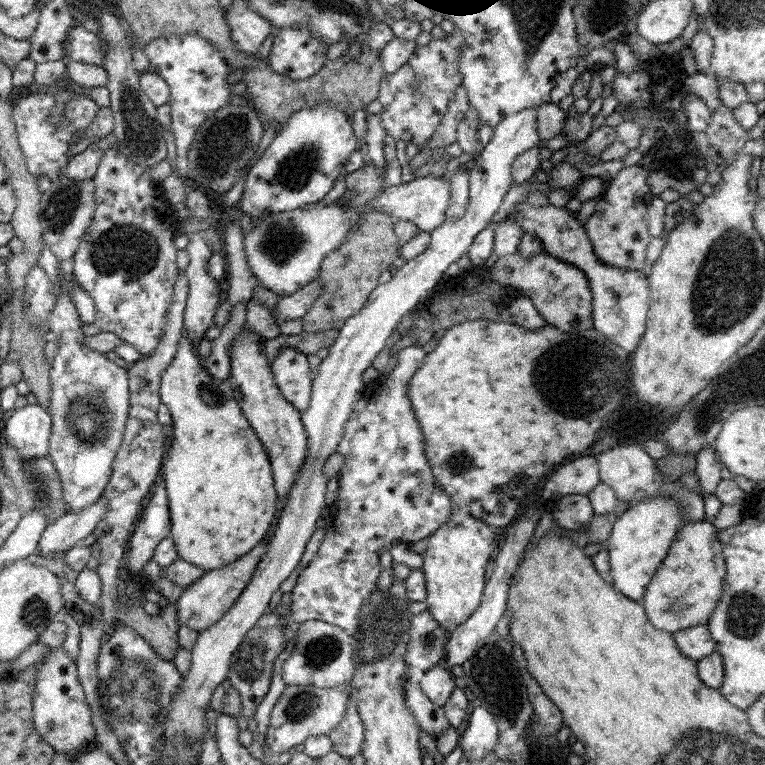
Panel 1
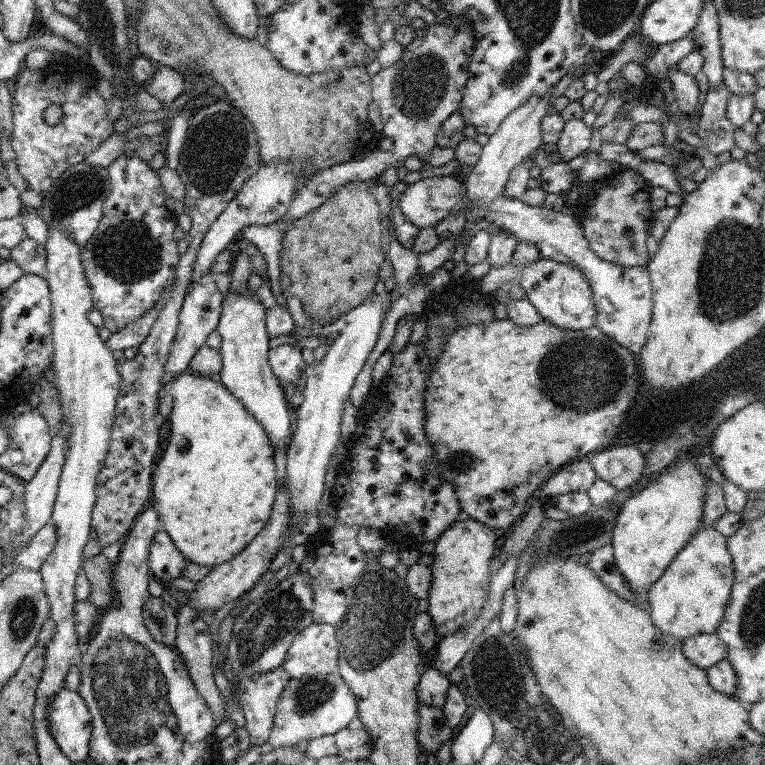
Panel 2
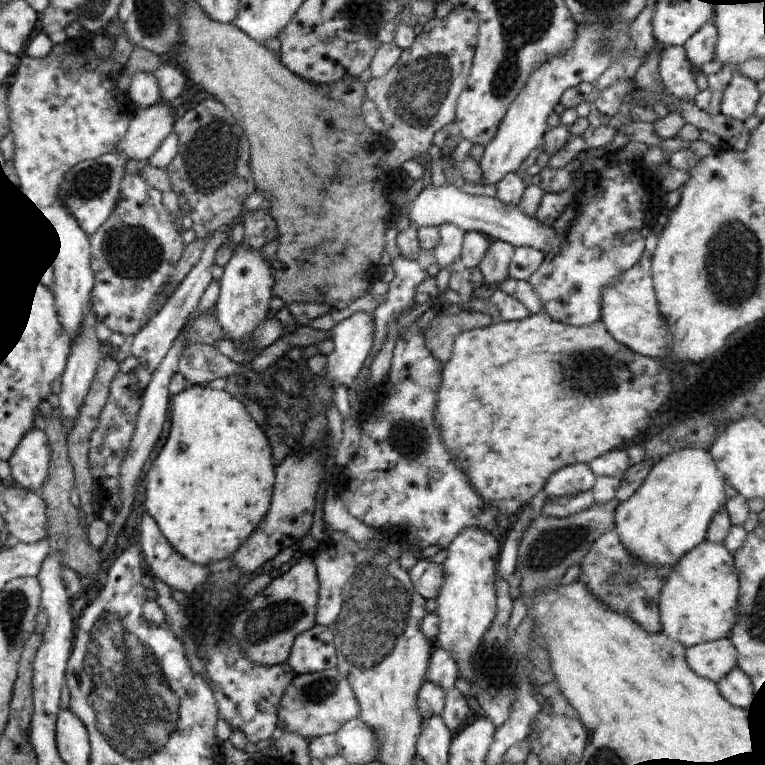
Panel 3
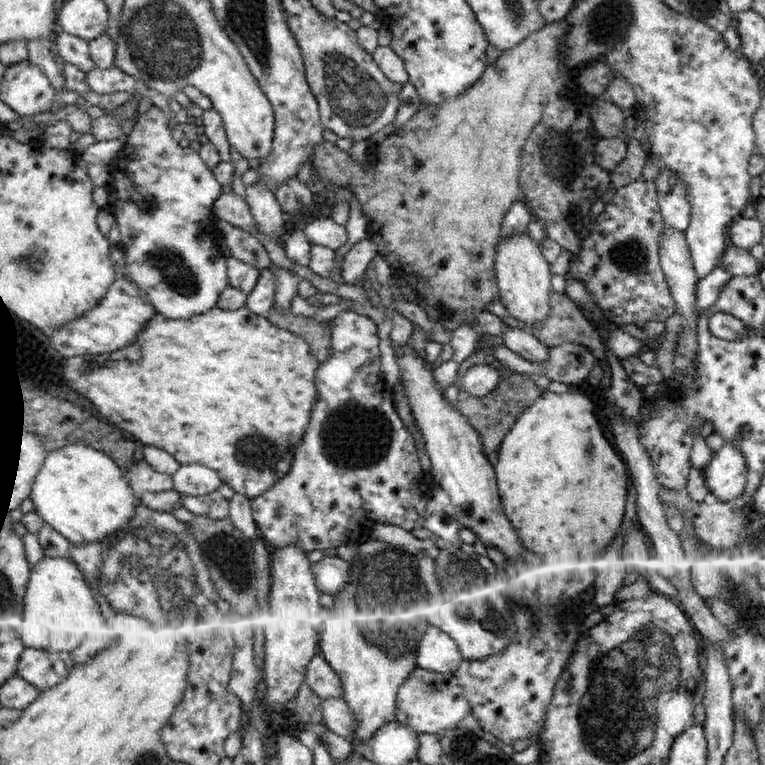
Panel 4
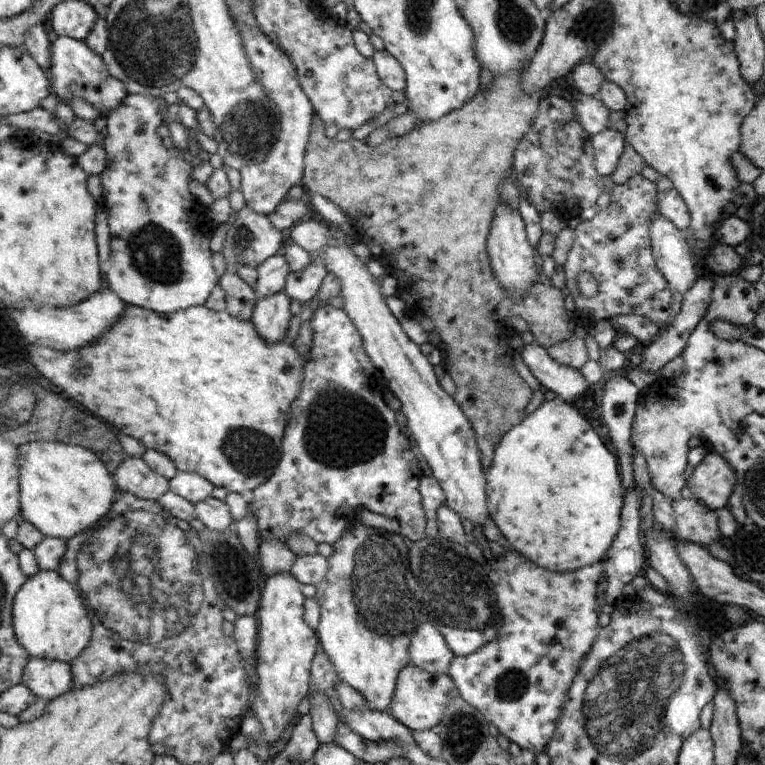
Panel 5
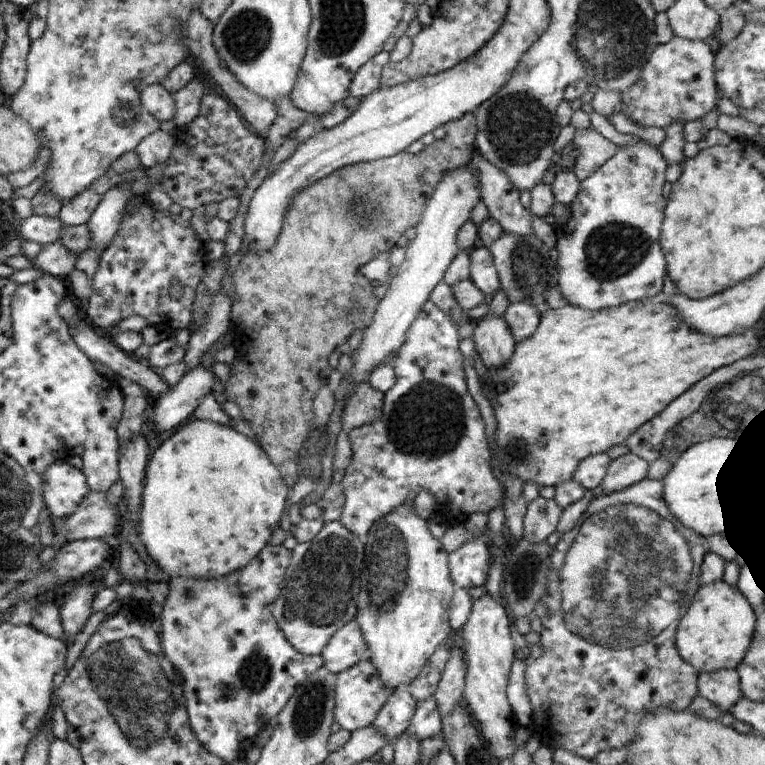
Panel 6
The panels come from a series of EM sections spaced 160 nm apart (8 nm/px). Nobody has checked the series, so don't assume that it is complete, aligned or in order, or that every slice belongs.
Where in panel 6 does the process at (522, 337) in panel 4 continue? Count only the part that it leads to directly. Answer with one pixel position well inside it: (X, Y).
(174, 409)

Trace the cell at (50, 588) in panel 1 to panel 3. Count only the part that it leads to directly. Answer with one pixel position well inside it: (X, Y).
(11, 616)

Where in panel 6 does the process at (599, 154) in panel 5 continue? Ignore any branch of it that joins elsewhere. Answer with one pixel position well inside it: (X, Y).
(157, 148)

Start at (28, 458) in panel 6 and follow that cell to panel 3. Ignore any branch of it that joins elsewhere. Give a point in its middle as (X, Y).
(32, 348)

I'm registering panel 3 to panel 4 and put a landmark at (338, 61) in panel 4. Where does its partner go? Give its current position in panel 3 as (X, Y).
(432, 62)

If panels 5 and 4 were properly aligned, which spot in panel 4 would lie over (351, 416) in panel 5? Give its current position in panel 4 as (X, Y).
(357, 415)

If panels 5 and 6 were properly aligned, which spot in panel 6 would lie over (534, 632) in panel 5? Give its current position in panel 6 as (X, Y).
(230, 632)

